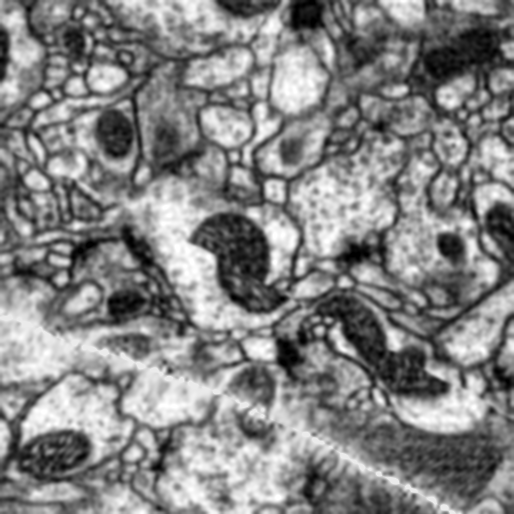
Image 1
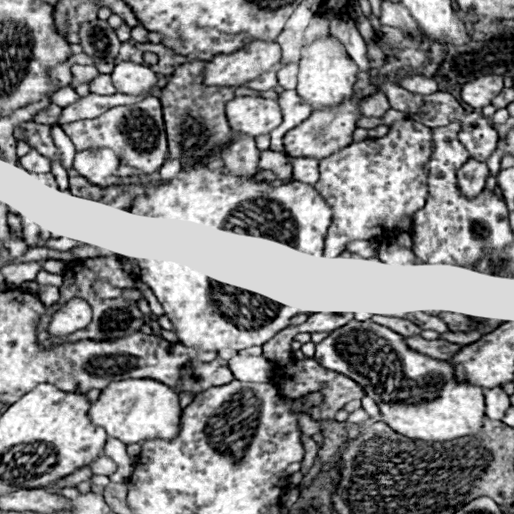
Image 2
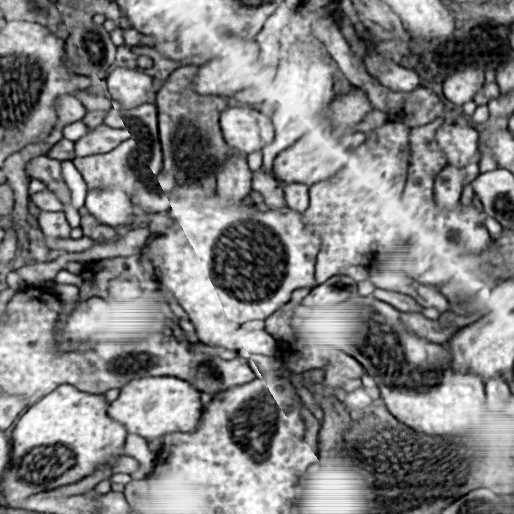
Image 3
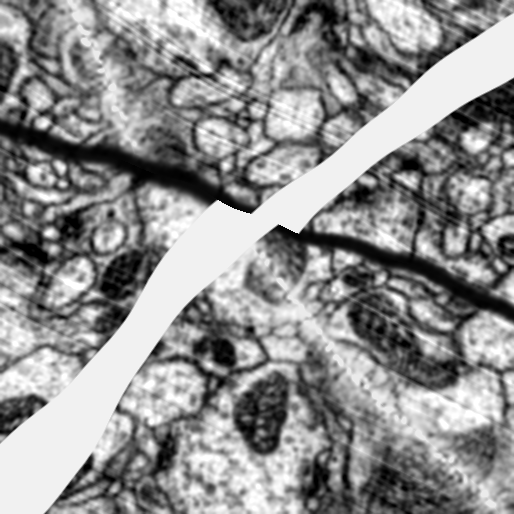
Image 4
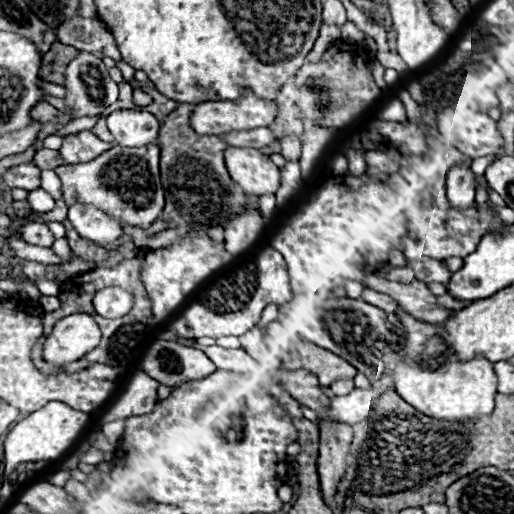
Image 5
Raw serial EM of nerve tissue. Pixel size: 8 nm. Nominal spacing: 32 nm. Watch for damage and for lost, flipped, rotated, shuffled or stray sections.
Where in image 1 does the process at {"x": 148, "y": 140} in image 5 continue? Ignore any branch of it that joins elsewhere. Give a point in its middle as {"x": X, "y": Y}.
{"x": 105, "y": 78}

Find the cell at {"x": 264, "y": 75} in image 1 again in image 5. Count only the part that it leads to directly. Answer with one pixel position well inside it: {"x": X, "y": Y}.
{"x": 291, "y": 145}

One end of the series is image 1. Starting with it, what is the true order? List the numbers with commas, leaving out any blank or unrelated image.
1, 2, 3, 4, 5

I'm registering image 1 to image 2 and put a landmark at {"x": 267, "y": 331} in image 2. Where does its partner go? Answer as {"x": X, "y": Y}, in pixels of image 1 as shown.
{"x": 277, "y": 312}

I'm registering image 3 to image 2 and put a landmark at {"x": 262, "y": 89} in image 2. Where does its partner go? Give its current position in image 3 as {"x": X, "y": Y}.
{"x": 257, "y": 100}

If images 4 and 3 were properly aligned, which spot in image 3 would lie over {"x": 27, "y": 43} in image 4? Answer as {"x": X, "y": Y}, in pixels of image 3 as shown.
{"x": 55, "y": 62}

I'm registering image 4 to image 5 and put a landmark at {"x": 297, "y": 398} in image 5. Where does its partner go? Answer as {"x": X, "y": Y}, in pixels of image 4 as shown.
{"x": 332, "y": 405}

